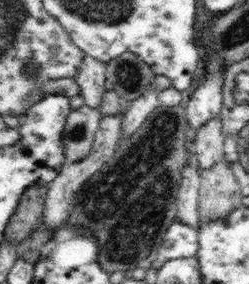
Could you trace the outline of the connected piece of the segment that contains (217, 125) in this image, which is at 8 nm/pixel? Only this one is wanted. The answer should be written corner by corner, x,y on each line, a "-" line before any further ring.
214,117
196,131
193,138
197,147
197,160
202,171
210,170
224,159
223,121

